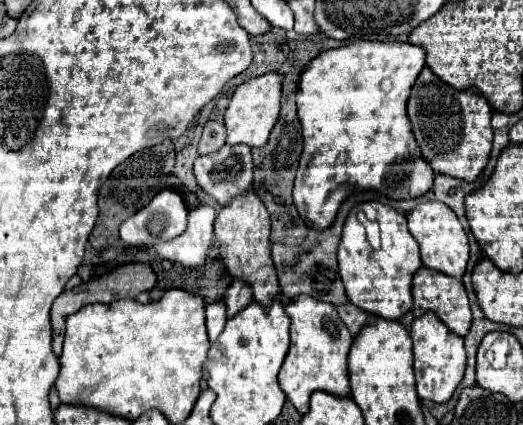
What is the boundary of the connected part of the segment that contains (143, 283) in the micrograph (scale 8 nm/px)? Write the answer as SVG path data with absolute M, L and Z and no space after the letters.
M129 263L129 265L121 265L113 271L109 271L107 275L103 277L97 277L93 281L87 281L87 283L81 283L79 287L75 289L69 289L69 291L63 291L55 301L53 301L53 307L51 307L51 323L53 323L53 353L59 357L61 355L61 345L63 345L63 335L65 335L65 319L73 313L77 313L81 307L85 305L91 305L91 303L113 303L113 301L119 301L119 299L135 299L139 293L143 291L151 291L153 285L155 285L157 277L153 273L153 269L149 265L143 265L143 263Z

